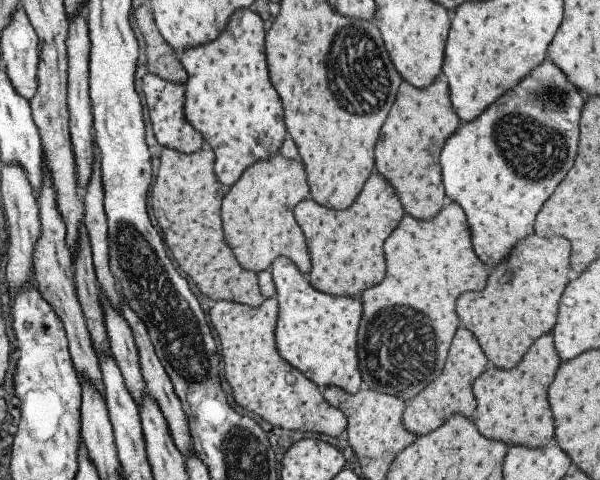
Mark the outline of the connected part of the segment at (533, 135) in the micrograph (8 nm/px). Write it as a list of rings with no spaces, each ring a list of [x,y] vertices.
[[[544,62],[534,68],[534,72],[530,72],[530,76],[526,76],[516,88],[506,92],[502,100],[490,104],[482,116],[457,128],[443,144],[440,168],[444,192],[464,210],[472,248],[482,264],[498,264],[508,256],[512,246],[530,236],[534,216],[574,162],[582,102],[584,96],[578,94],[578,90],[562,76],[562,72],[554,64]]]

